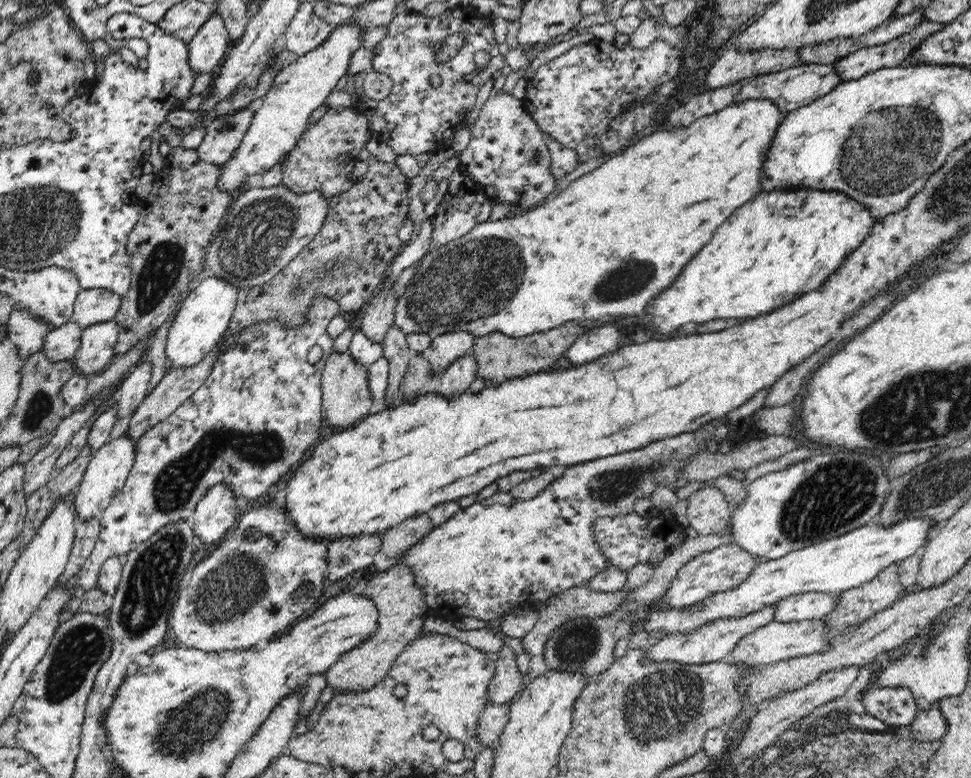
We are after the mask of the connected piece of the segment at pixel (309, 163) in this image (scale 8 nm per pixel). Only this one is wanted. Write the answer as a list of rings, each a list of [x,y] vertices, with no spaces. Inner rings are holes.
[[[352,106],[330,107],[319,121],[306,125],[286,160],[281,184],[294,194],[317,190],[328,201],[336,194],[342,195],[355,183],[351,179],[352,169],[370,137],[367,118],[361,112],[354,112]]]

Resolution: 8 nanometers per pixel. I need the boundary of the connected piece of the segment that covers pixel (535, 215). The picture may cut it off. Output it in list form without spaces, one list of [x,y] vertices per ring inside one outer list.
[[[759,98],[734,102],[722,110],[697,118],[688,126],[672,127],[672,130],[662,130],[662,132],[654,132],[650,136],[640,138],[636,144],[627,147],[624,152],[614,154],[600,168],[580,176],[569,185],[563,185],[552,199],[536,208],[524,213],[514,213],[496,221],[480,222],[468,234],[432,248],[421,258],[416,266],[414,288],[410,286],[410,290],[406,290],[400,296],[400,300],[397,300],[396,308],[394,308],[394,324],[398,325],[406,336],[410,333],[424,332],[428,333],[432,340],[438,335],[454,331],[468,331],[474,335],[474,338],[494,331],[500,331],[510,337],[523,337],[536,331],[557,327],[571,320],[592,324],[592,322],[609,321],[612,318],[626,320],[626,318],[637,317],[634,323],[636,324],[639,316],[645,318],[646,306],[659,296],[658,292],[666,290],[680,276],[680,272],[688,261],[712,240],[716,229],[726,222],[730,214],[738,206],[750,202],[762,190],[760,182],[762,182],[764,160],[769,154],[770,142],[776,136],[776,128],[780,126],[785,114],[770,99]]]

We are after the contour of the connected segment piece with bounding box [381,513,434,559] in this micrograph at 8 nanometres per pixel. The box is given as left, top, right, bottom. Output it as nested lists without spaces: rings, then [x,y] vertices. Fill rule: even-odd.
[[[427,513],[415,514],[413,518],[400,522],[383,534],[381,550],[390,559],[398,559],[404,551],[422,542],[422,538],[430,534],[433,528],[434,525]]]

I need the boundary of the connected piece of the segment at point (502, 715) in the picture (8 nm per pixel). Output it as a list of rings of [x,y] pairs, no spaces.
[[[509,703],[488,704],[477,720],[476,738],[485,747],[493,746],[500,738],[509,717]]]

